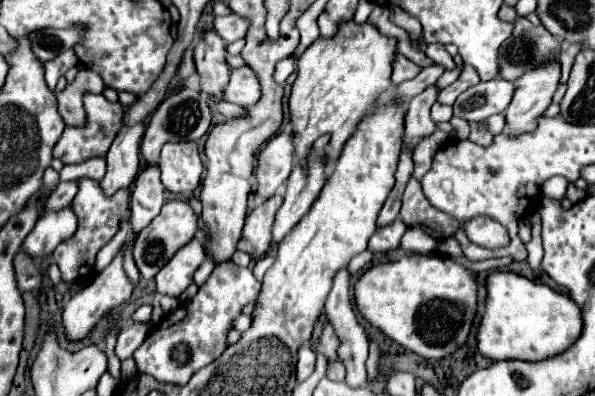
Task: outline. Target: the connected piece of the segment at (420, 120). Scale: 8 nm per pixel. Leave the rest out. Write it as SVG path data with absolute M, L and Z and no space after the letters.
M429 86L423 94L415 96L407 106L407 126L405 126L405 146L415 150L417 144L435 132L435 122L431 120L431 106L437 100L437 88Z

